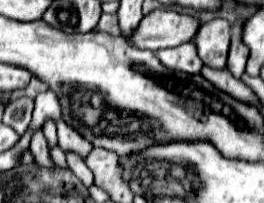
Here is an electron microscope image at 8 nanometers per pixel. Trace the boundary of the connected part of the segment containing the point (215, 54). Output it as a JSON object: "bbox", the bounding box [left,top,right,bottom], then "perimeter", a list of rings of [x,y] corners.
{"bbox":[194,19,230,69],"perimeter":[[[212,19],[204,23],[198,29],[194,43],[204,65],[224,69],[230,47],[230,23],[226,19]]]}

